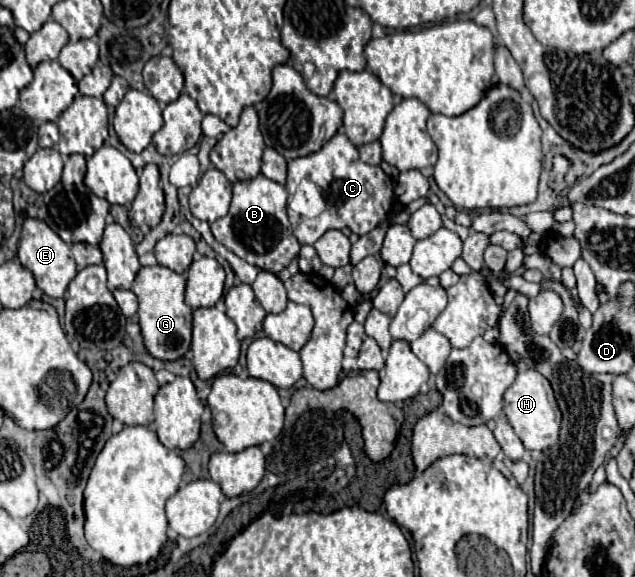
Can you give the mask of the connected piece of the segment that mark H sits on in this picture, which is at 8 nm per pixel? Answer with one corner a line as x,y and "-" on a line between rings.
527,369
515,377
513,385
503,395
503,413
505,413
507,421
511,423
515,435
523,441
525,449
543,451
557,443
561,413
559,413
559,407
557,407
549,381
535,369

